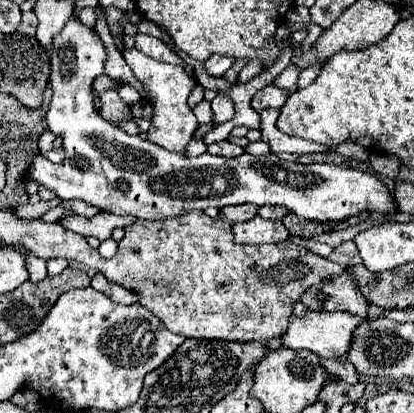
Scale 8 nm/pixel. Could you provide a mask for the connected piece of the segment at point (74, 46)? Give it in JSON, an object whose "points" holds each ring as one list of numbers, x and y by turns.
{"points":[[70,17,64,29,54,35,52,39,52,73,50,73,50,87,52,87,52,101,46,115,48,127,54,135,62,137,64,141,64,161,58,164,48,164,41,154,36,155,28,174,34,181,52,189,60,199,82,199,90,205,100,207,102,211,114,215,134,215,138,219,160,221,166,217,178,217,188,211,204,211,206,207,226,207,238,203,254,203,254,205,282,205,288,211,310,219,310,221,342,221,362,211,376,211,376,213,396,213,398,205,390,189,372,173,364,173,350,167,336,167,336,165,300,165,280,159,274,153,254,157,242,153,236,159,224,159,210,153,202,153,198,157,186,157,184,153,170,153,156,143,132,137,116,125,110,125,106,119,100,117,94,109,92,99,92,83,96,77,104,73,104,43,98,33,86,27,78,17]]}

